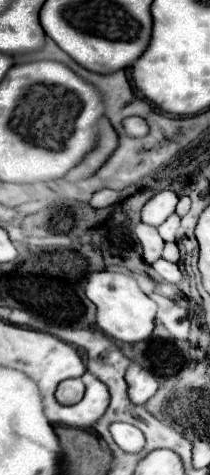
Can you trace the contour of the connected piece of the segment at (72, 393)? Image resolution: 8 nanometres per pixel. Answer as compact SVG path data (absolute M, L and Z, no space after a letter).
M64 379L58 385L56 399L64 405L72 405L72 403L78 403L82 399L82 393L84 393L84 385L80 379Z

